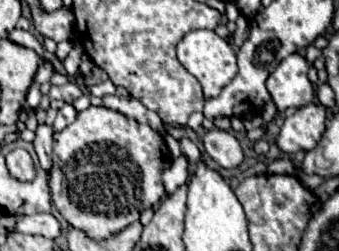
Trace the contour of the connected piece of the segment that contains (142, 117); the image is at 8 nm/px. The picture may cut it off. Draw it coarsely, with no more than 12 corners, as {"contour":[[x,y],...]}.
{"contour":[[104,97],[104,107],[154,127],[162,137],[166,129],[154,111],[134,97]]}

